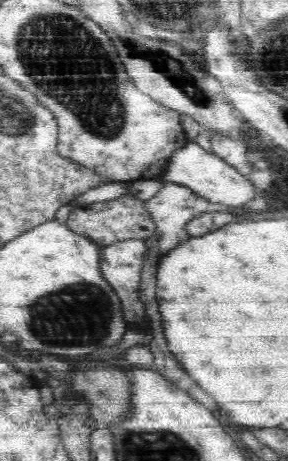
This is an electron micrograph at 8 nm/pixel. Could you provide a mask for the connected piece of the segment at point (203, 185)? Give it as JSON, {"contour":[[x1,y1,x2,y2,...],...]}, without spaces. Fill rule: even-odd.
{"contour":[[190,142,186,147,178,150,173,155,169,169,164,175,164,180,181,183,205,197,211,204,223,203,234,207,244,207,245,203,252,201,258,193,256,185,240,168,228,163,222,156,214,152,207,152,198,143]]}

